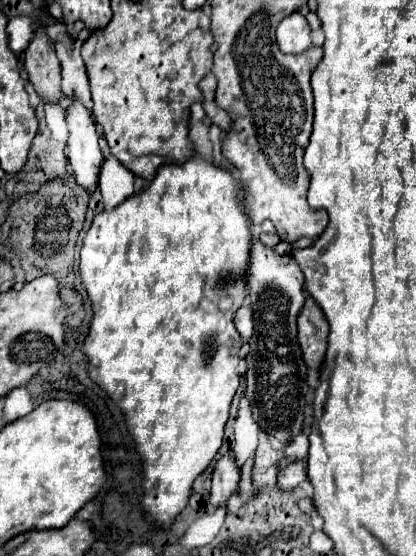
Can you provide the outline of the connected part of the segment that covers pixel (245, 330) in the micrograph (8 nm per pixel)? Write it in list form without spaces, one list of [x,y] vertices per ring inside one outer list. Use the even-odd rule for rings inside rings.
[[[240,306],[236,310],[236,314],[234,314],[234,326],[240,332],[240,336],[242,336],[244,342],[252,336],[254,324],[252,324],[252,310],[250,310],[250,306]]]

